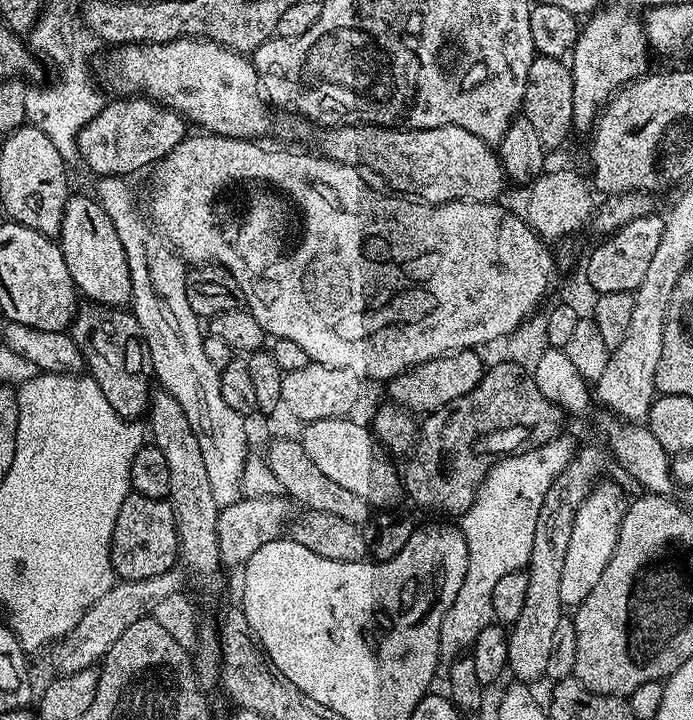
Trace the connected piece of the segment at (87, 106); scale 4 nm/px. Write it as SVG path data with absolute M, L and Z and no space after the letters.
M66 5L49 7L40 13L40 19L32 27L30 48L33 53L45 56L56 67L56 76L60 81L49 88L29 87L26 94L26 121L31 127L42 130L50 142L54 142L58 154L62 154L64 163L72 166L80 160L78 138L80 132L104 109L106 96L96 89L92 81L92 68L88 65L88 55L98 46L98 40L87 28L78 26L78 20Z

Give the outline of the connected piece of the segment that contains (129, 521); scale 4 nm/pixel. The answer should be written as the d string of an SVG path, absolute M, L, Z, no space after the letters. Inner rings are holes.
M129 492L112 535L112 569L120 580L145 580L173 571L178 564L180 538L176 529L176 515L167 499L146 498Z

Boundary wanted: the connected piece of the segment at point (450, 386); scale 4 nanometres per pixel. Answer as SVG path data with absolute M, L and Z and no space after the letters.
M465 350L463 352L450 352L446 356L439 356L430 362L422 362L417 368L407 368L402 374L387 381L387 398L393 405L399 405L409 413L427 414L437 412L450 402L458 398L468 396L474 386L485 374L486 363L480 357L481 353L476 350Z

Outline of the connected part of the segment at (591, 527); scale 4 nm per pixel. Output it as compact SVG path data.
M600 482L593 487L592 493L582 502L578 514L574 518L574 530L570 534L570 546L566 549L566 563L562 566L561 593L562 602L566 606L580 604L594 590L602 570L610 562L610 554L614 554L614 546L618 542L618 534L622 526L622 518L626 507L626 492L616 484Z

